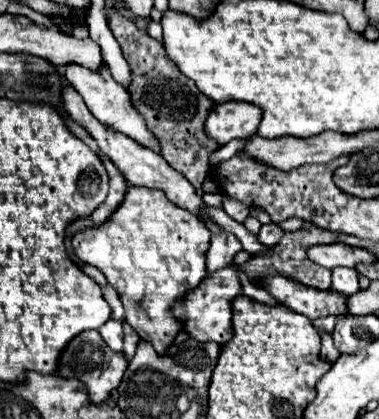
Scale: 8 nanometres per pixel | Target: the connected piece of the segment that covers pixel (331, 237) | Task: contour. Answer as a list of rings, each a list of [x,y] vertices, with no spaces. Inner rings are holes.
[[[304,221],[304,227],[300,231],[294,231],[294,233],[284,233],[280,243],[270,249],[270,251],[264,251],[264,253],[256,253],[250,257],[250,261],[242,263],[240,269],[246,273],[246,277],[250,279],[250,283],[254,283],[256,287],[262,285],[262,281],[268,277],[268,275],[282,275],[286,279],[292,279],[296,283],[302,283],[302,285],[308,285],[308,287],[316,287],[316,289],[330,289],[332,285],[332,271],[330,269],[324,269],[316,263],[312,263],[306,255],[306,249],[310,245],[326,245],[337,243],[337,233],[328,231],[328,229],[320,229],[318,225],[314,225],[312,221]]]

